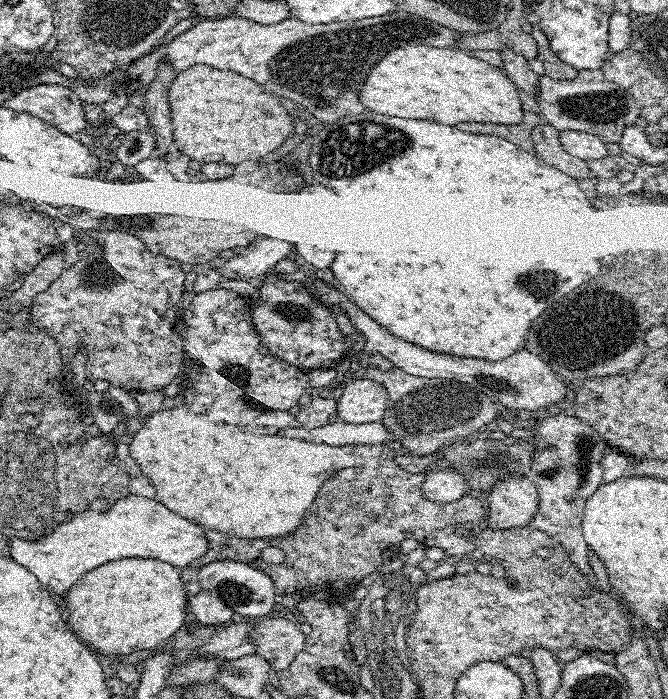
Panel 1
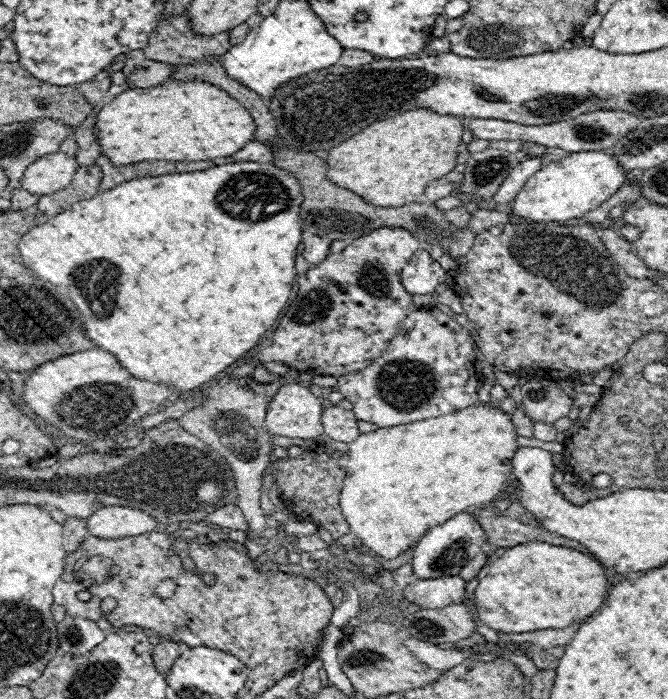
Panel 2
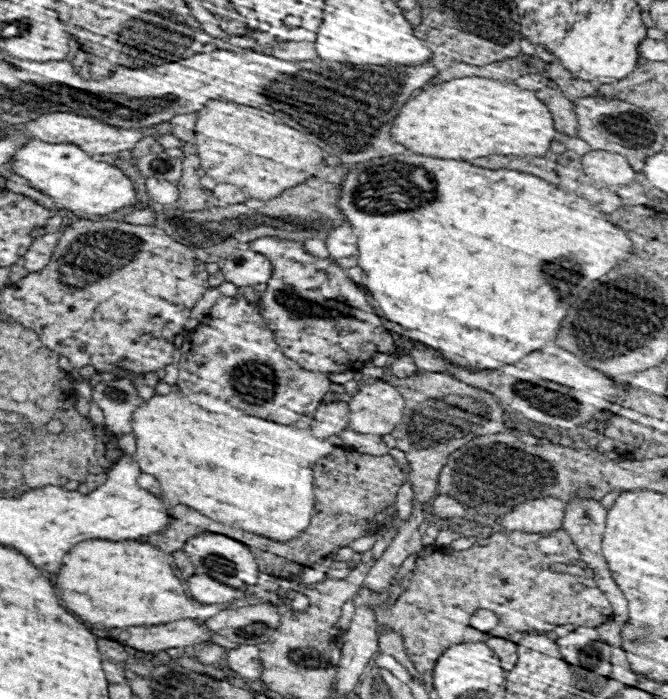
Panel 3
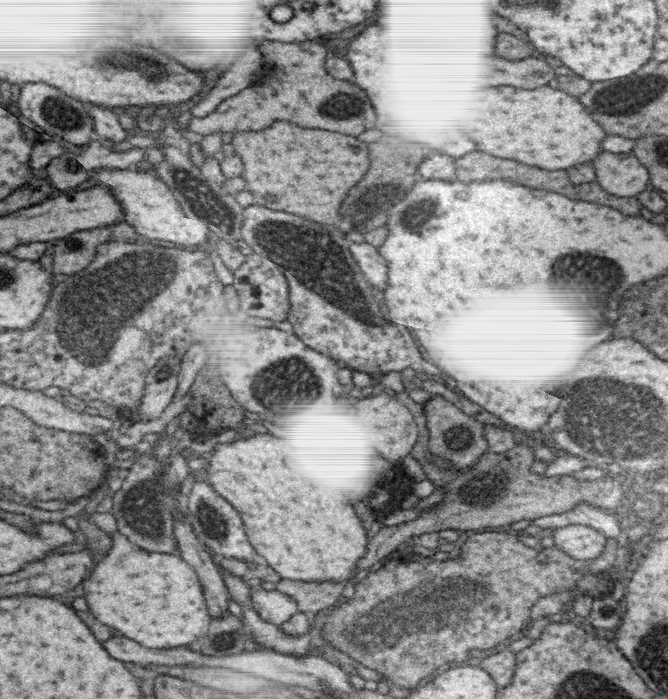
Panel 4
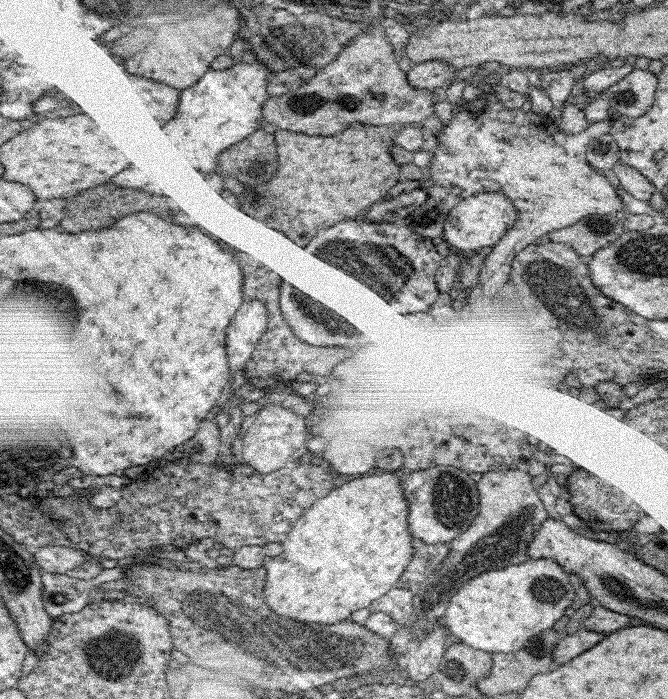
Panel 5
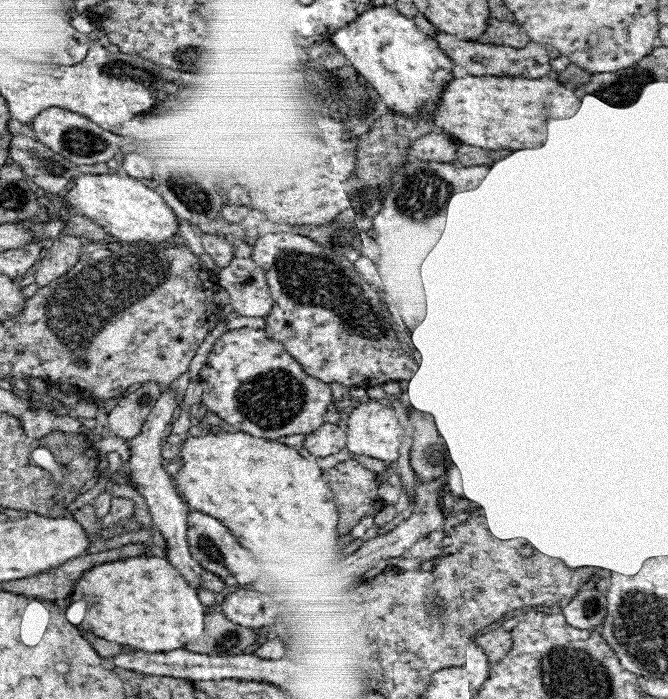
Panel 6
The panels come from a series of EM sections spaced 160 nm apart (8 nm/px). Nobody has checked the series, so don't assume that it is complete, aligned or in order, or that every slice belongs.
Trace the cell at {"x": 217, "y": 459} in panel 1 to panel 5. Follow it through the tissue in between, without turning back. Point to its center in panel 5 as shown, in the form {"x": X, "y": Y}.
{"x": 350, "y": 548}

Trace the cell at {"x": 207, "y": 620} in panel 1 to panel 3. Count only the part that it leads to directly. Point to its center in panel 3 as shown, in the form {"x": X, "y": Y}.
{"x": 207, "y": 591}

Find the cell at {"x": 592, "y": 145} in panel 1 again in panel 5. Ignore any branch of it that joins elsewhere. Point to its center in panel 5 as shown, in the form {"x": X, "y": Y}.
{"x": 4, "y": 202}

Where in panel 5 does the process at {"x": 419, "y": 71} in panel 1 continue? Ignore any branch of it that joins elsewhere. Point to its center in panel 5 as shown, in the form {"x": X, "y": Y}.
{"x": 60, "y": 156}

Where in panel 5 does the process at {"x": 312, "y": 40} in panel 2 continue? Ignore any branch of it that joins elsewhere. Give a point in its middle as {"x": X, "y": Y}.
{"x": 224, "y": 106}

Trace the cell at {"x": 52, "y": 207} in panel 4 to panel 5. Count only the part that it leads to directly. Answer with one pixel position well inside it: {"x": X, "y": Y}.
{"x": 545, "y": 174}

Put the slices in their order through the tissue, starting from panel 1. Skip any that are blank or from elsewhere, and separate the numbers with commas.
1, 3, 2, 6, 4, 5

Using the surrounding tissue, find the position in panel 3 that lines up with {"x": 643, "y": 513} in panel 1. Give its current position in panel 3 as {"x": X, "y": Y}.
{"x": 658, "y": 511}

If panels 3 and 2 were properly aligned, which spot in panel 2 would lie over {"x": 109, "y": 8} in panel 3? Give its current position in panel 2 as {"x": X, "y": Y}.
{"x": 558, "y": 8}

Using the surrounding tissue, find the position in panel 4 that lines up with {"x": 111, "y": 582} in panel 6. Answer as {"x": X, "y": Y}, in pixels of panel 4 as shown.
{"x": 118, "y": 575}

